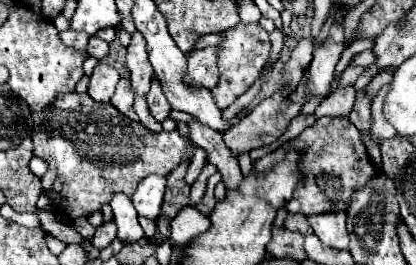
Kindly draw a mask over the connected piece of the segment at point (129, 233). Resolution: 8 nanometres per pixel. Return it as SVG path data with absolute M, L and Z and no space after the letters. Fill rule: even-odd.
M114 193L110 207L114 211L114 221L118 225L118 237L124 243L132 243L132 241L138 241L140 237L144 237L144 231L138 223L138 213L128 195Z

